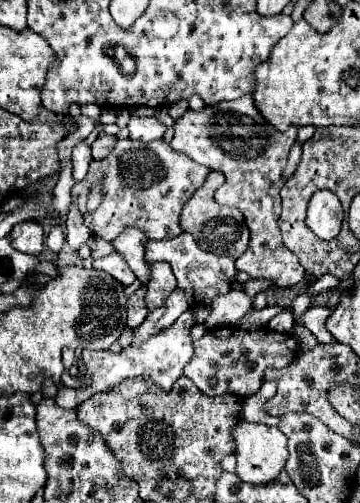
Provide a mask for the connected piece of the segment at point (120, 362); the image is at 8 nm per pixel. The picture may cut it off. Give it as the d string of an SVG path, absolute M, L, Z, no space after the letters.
M186 310L170 328L160 330L158 334L150 336L146 342L140 346L124 346L120 352L112 350L84 350L84 362L88 368L88 384L82 388L72 388L76 400L72 400L72 408L80 406L84 400L92 398L96 392L108 392L114 382L124 382L124 380L144 380L152 382L164 392L168 392L174 382L184 374L186 364L190 362L194 354L194 340L190 336L190 330L194 326L194 316L190 310Z

